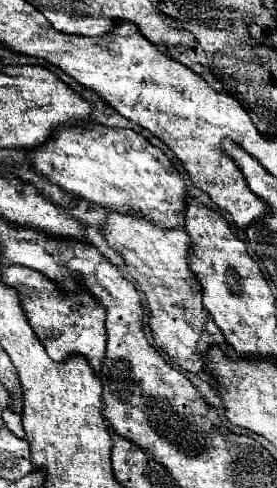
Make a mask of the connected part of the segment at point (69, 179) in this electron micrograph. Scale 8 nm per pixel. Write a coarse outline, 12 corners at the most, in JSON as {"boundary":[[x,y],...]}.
{"boundary":[[63,127],[33,149],[51,183],[185,229],[187,187],[131,129]]}

